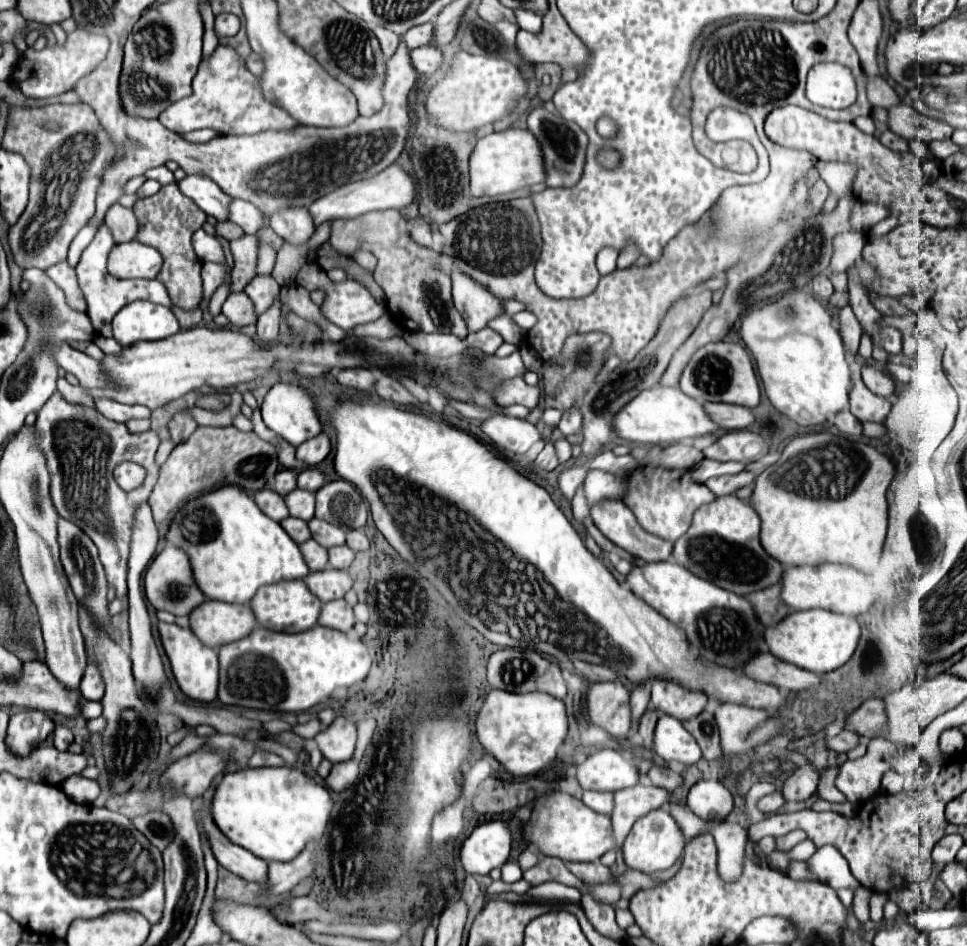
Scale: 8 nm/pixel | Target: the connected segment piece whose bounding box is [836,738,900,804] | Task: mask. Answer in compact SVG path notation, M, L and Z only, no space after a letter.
M872 738L868 744L868 752L862 758L844 762L840 766L836 786L846 796L846 800L858 804L876 796L880 790L882 774L892 770L886 758L898 750L898 746L882 738Z

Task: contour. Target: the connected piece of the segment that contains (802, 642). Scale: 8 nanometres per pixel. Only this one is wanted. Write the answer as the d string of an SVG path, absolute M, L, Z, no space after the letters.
M828 610L790 612L788 618L764 630L764 640L776 658L792 662L802 670L810 670L814 674L826 674L846 664L856 650L858 638L860 638L860 626L852 616L834 614Z

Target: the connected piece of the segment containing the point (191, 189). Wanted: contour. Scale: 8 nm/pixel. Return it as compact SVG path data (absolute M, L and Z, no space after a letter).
M186 176L178 182L178 188L184 196L192 198L208 216L214 216L218 222L228 220L228 202L232 198L224 194L210 178L206 176Z

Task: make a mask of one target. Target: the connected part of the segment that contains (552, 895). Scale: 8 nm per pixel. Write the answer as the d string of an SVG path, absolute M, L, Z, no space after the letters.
M544 882L544 884L534 886L526 894L526 898L530 898L530 900L564 900L564 902L580 904L582 894L576 888L560 884L560 882Z

